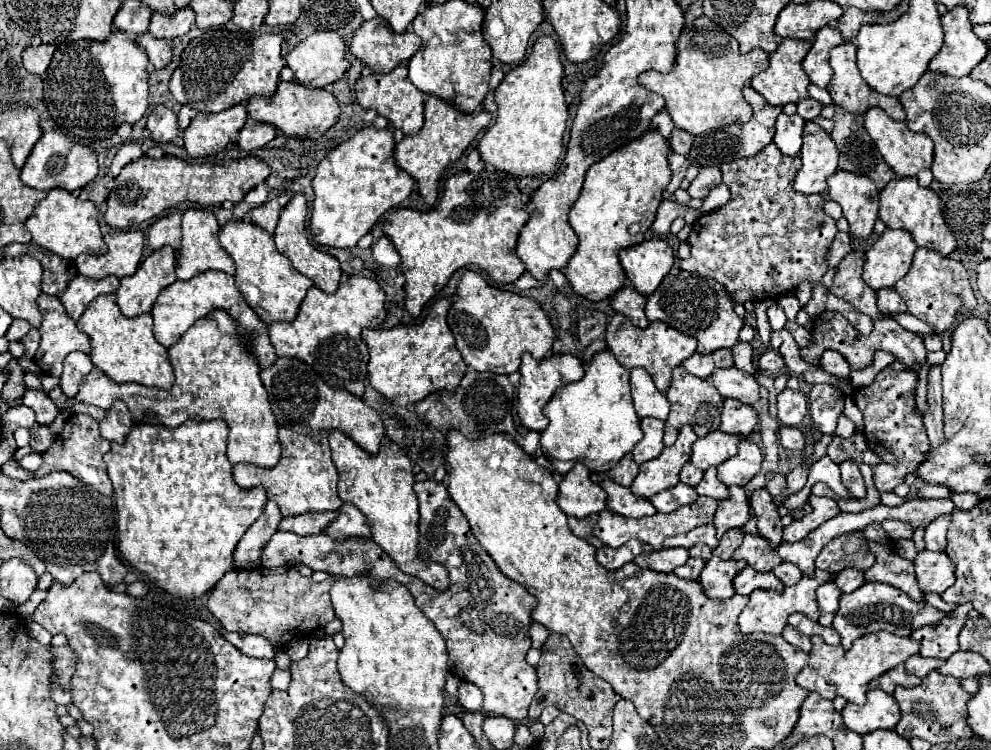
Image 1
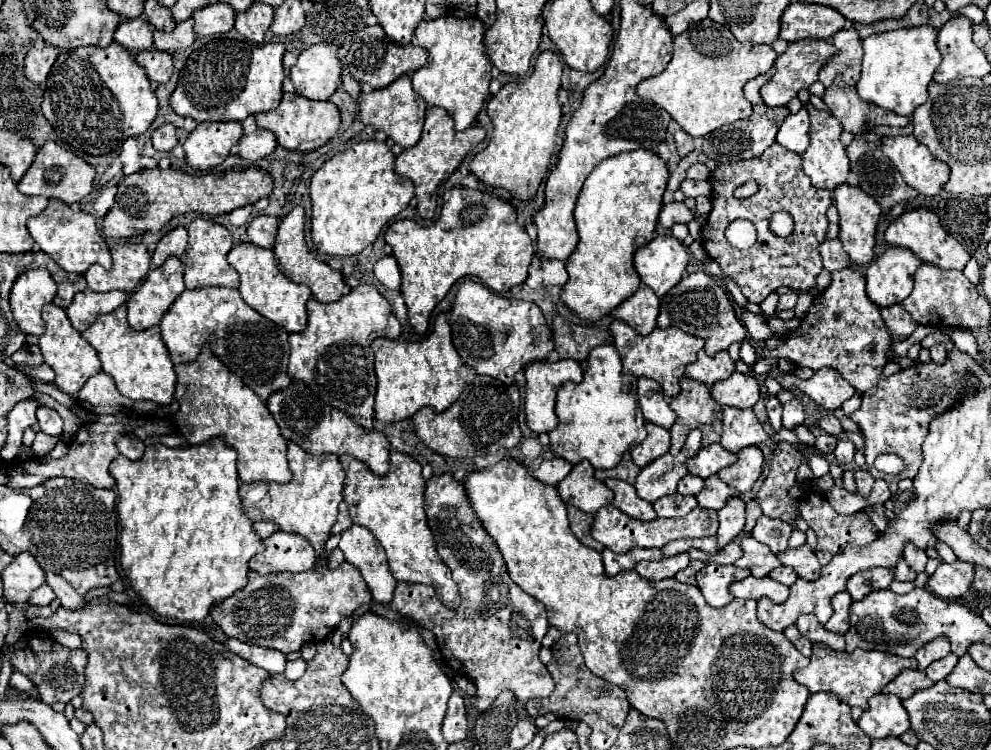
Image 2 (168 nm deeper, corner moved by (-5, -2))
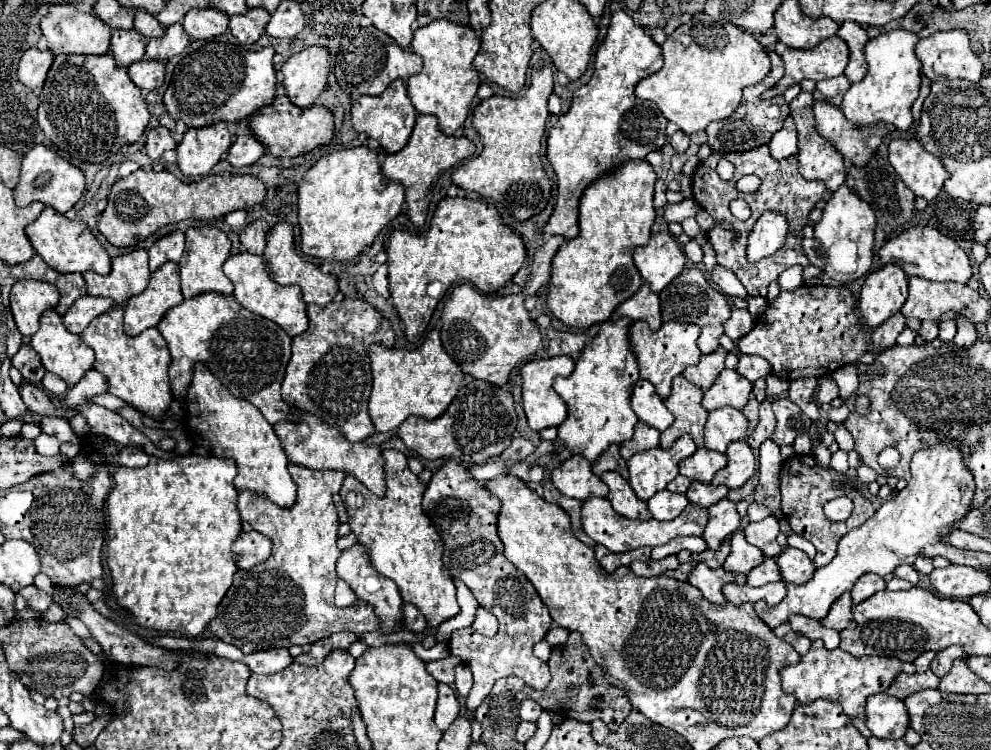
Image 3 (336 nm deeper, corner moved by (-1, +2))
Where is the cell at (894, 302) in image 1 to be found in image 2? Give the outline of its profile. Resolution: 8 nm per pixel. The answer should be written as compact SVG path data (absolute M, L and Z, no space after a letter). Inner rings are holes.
M894 304L894 306L888 306L888 308L882 308L880 310L882 314L882 320L886 324L886 328L890 330L892 338L908 338L914 330L916 330L916 322L910 318L910 314L900 306L900 304Z

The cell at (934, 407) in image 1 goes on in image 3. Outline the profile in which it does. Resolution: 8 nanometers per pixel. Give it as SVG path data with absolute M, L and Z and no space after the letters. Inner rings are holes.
M934 320L932 322L922 322L920 336L924 338L924 342L934 342L938 338L938 324Z

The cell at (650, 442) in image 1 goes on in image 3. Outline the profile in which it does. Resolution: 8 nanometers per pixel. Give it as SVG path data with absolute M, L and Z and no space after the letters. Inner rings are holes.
M638 422L636 430L634 430L634 438L622 444L620 454L622 454L622 458L628 460L638 452L644 452L648 448L656 448L658 442L660 442L660 432L648 424L644 424L644 422Z

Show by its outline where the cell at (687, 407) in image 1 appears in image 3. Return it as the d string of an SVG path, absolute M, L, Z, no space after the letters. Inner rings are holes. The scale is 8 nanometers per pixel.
M684 376L674 378L672 394L664 400L666 408L672 412L674 422L660 434L660 448L670 450L676 438L690 434L698 448L704 446L704 424L708 412L702 408L702 390L694 386Z

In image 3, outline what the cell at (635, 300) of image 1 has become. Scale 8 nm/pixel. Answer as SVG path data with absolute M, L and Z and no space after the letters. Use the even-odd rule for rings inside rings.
M644 282L640 290L622 302L622 306L616 308L618 318L630 318L630 320L644 320L648 322L650 330L658 330L662 320L660 320L660 300L658 294L650 290L650 284Z

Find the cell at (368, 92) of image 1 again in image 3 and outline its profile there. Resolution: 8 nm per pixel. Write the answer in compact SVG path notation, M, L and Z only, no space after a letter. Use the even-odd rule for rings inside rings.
M394 80L382 94L378 96L360 96L352 104L352 126L356 132L366 134L368 138L376 138L386 152L398 152L406 146L412 128L416 122L416 108L410 102L404 80Z

